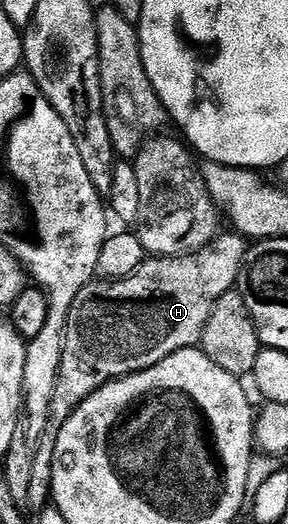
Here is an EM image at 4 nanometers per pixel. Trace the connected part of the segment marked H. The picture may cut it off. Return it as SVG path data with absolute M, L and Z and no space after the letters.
M238 234L223 235L216 235L203 248L188 252L186 256L144 259L143 265L125 278L99 278L79 291L68 310L67 323L63 330L59 374L55 380L55 389L51 392L49 428L52 433L60 432L80 402L87 396L92 396L110 380L120 380L122 376L132 376L134 372L151 368L157 362L169 358L169 354L182 348L196 347L202 341L205 322L217 298L236 287L249 247L248 241Z

